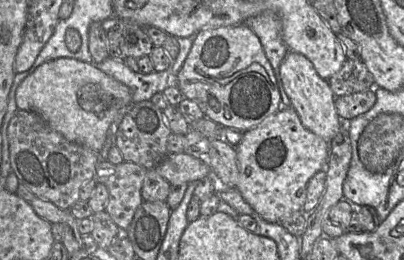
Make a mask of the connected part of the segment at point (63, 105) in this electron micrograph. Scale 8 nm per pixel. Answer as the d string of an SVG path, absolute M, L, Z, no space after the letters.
M74 58L46 61L28 75L16 90L18 109L39 114L68 141L99 153L118 111L132 101L131 90L94 64Z

